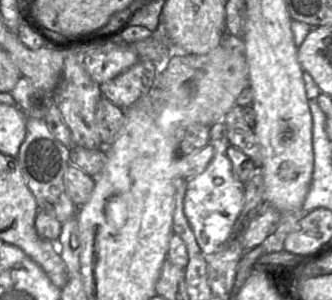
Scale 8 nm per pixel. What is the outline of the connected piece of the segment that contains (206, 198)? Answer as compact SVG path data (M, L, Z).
M219 146L204 172L188 180L183 211L204 255L217 252L227 241L243 208L244 187L245 184L233 174L231 161Z

